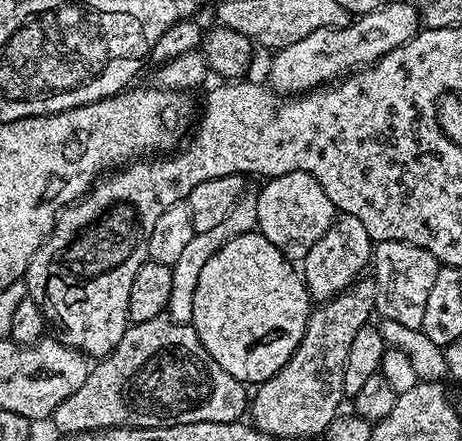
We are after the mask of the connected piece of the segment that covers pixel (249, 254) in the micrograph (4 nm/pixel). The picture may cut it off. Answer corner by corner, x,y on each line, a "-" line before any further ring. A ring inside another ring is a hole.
253,231
230,239
230,243
206,259
206,267
202,267
202,275
198,277
198,287
194,291
194,315
190,323
196,328
198,339
202,339
202,347
214,355
214,363
218,363
218,367
234,375
234,379
258,387
282,371
294,351
298,351
313,308
297,266
284,257
270,239

